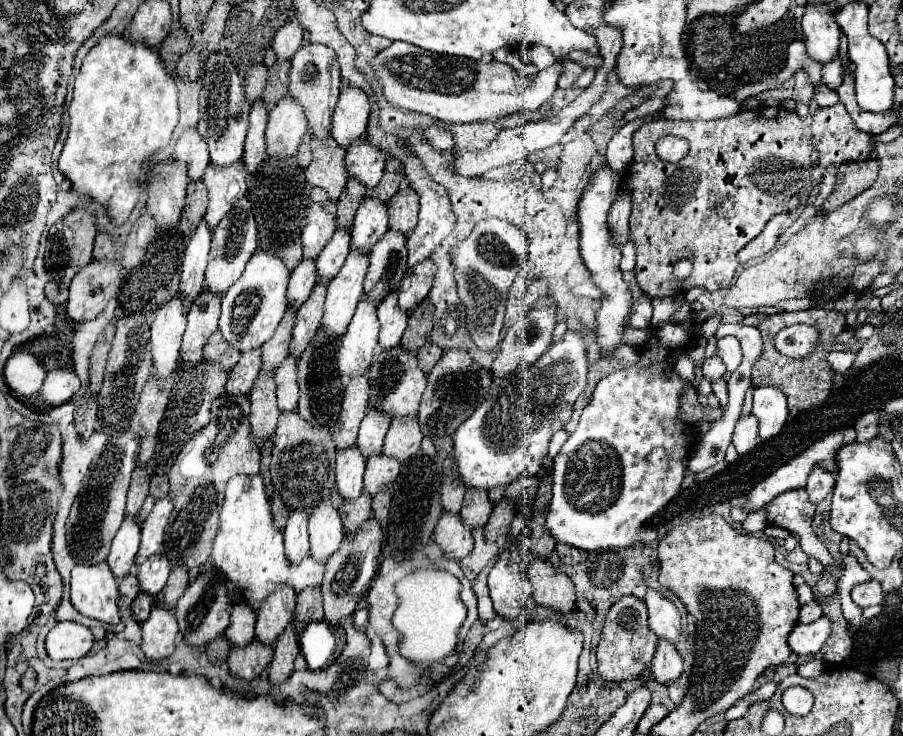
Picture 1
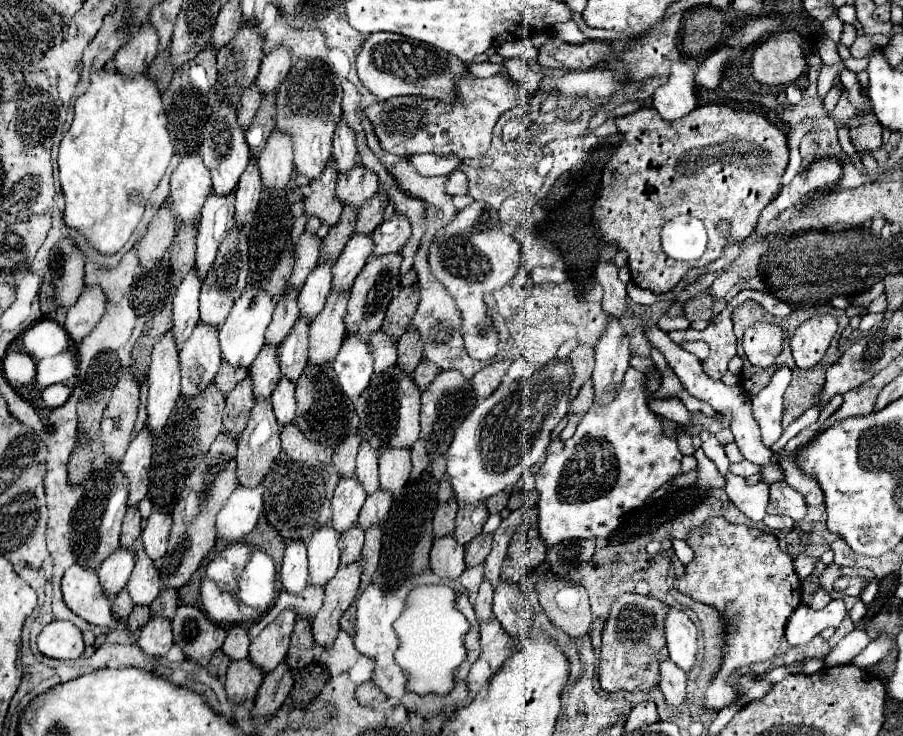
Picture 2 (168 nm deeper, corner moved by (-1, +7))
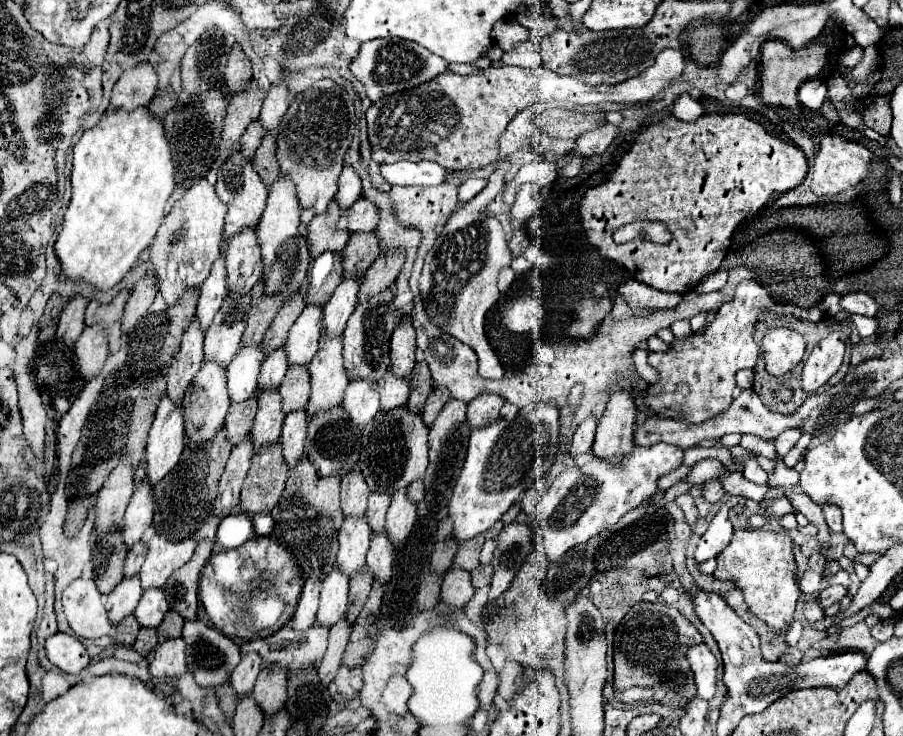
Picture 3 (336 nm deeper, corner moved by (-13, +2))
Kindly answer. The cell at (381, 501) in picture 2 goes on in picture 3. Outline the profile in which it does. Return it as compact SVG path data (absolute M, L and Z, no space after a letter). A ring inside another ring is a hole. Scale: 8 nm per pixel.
M380 533L378 537L374 537L370 541L370 549L368 549L368 569L374 577L374 581L378 581L380 585L386 585L390 581L392 575L392 549L390 549L390 541L386 537L386 533Z

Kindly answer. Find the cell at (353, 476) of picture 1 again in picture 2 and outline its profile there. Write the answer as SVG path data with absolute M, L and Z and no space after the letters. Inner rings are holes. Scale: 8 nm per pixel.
M356 476L340 478L332 498L332 510L334 510L332 528L336 532L344 532L356 524L364 498L366 498L366 492Z

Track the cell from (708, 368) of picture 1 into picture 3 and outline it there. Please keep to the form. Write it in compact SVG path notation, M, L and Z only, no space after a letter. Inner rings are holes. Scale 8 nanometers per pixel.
M754 279L742 281L736 287L734 299L724 303L716 315L716 319L708 325L704 335L694 335L688 341L670 343L668 353L650 353L648 365L658 371L658 383L648 385L644 405L660 415L660 417L682 417L688 423L708 421L714 415L728 409L732 403L732 391L736 387L736 371L738 369L754 369L760 349L754 343L754 325L764 313L772 315L794 315L800 319L816 319L822 321L824 313L814 307L796 307L792 303L778 303L770 297L770 293L756 283Z

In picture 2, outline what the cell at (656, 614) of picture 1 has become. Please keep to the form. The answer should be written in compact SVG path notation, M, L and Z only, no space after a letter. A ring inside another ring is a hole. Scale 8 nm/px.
M668 606L666 612L666 642L668 642L668 652L670 658L686 672L692 670L696 664L696 626L694 622L678 608Z

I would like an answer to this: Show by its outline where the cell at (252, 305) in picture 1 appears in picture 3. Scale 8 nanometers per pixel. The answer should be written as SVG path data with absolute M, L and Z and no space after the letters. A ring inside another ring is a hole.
M244 345L228 367L228 397L232 403L242 403L256 393L256 379L264 361L262 345Z

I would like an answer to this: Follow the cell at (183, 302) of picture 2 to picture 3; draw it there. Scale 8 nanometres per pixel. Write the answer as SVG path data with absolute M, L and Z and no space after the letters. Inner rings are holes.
M194 319L182 337L182 347L176 353L176 359L172 361L172 365L168 369L166 389L168 389L168 397L176 405L182 405L182 399L184 399L184 393L188 391L188 385L192 385L196 373L200 371L202 355L204 355L202 341L204 341L204 333L200 331L200 327Z

